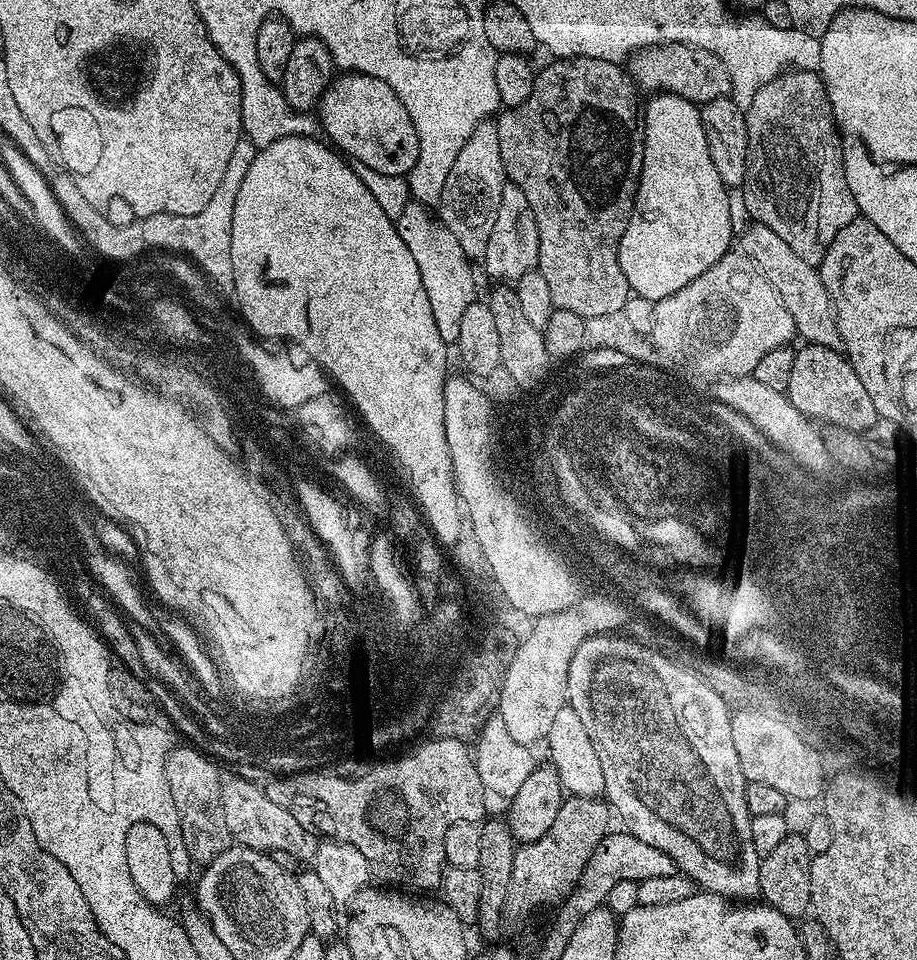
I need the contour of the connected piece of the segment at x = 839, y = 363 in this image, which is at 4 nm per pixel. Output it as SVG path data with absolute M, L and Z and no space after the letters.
M810 343L797 347L786 395L802 415L812 422L821 420L824 426L844 427L860 434L863 428L871 429L878 420L874 402L866 394L866 386L862 386L862 378L852 369L847 355L836 348Z

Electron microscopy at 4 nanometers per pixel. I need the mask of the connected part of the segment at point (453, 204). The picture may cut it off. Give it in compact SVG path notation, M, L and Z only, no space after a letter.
M489 118L473 130L470 138L466 138L466 146L458 150L458 158L454 158L454 166L450 166L450 174L438 201L438 219L444 225L451 225L469 262L482 262L486 258L486 245L490 243L490 230L494 230L494 218L498 218L498 202L502 202L505 183L502 150L498 150L498 126L495 119Z

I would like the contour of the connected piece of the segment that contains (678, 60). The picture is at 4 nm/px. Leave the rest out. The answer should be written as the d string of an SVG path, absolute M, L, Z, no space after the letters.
M682 43L658 44L634 52L626 64L626 71L633 83L647 93L674 93L675 96L686 98L697 106L703 106L710 101L721 100L731 93L727 70L721 60L710 51L700 47L690 47Z

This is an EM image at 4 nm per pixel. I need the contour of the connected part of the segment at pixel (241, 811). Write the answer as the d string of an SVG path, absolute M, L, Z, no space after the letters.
M248 780L223 781L222 814L237 845L255 848L269 854L286 850L287 853L300 858L304 858L304 855L307 857L313 851L312 836L300 825L300 820L296 817L299 815L291 808L278 806L278 802L270 802L267 791Z

